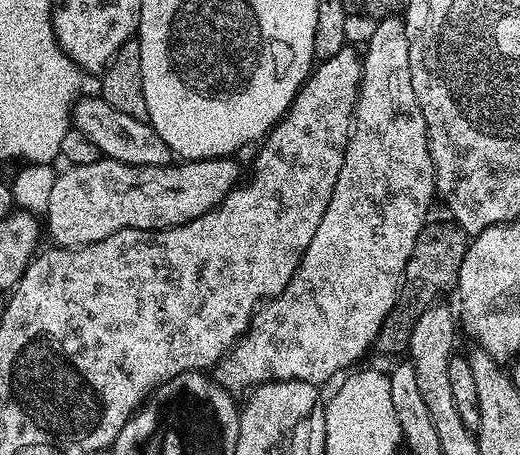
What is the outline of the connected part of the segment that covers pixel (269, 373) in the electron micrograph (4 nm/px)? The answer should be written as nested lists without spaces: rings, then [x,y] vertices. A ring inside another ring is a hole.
[[[391,17],[379,19],[375,25],[368,46],[362,55],[362,86],[358,89],[358,107],[354,110],[354,125],[350,133],[350,143],[346,147],[344,165],[340,169],[340,177],[336,177],[336,189],[332,189],[332,201],[328,201],[328,209],[320,221],[320,229],[316,229],[316,237],[312,237],[312,245],[304,253],[292,281],[288,281],[286,288],[274,299],[263,302],[250,321],[250,327],[245,335],[227,351],[226,356],[213,368],[212,378],[215,383],[229,393],[249,392],[260,383],[279,383],[292,381],[323,385],[333,375],[341,376],[355,366],[354,363],[366,350],[375,346],[375,339],[384,325],[385,319],[398,301],[398,292],[402,287],[402,275],[405,266],[412,255],[413,245],[421,233],[421,229],[428,222],[426,214],[430,211],[430,202],[435,202],[434,166],[430,156],[430,142],[426,136],[426,122],[424,113],[416,101],[416,93],[412,89],[412,69],[408,65],[408,33],[405,22],[401,18]]]

